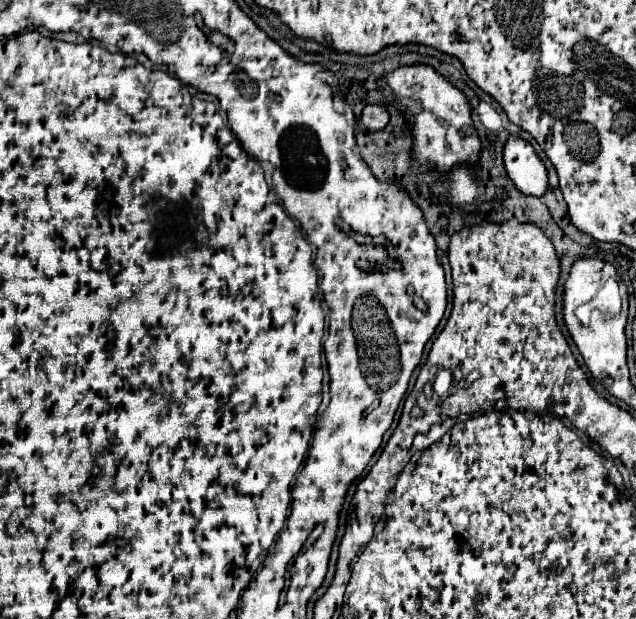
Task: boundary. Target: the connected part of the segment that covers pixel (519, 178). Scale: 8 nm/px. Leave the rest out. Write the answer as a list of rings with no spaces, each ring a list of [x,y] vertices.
[[[508,138],[504,144],[504,166],[522,194],[544,196],[548,188],[546,166],[524,138]]]

